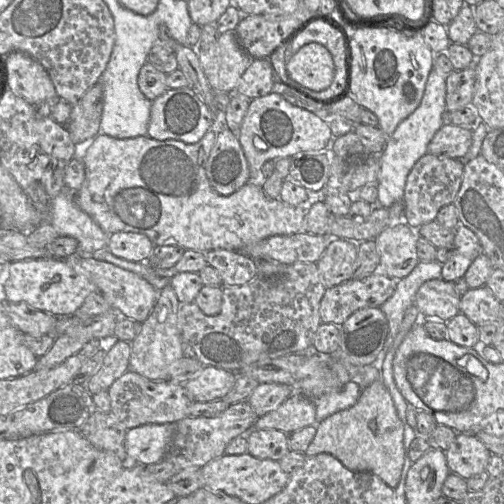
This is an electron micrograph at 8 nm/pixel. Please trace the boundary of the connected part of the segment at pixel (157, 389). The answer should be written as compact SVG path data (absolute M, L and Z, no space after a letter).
M130 369L115 380L107 391L111 412L127 430L142 424L177 423L187 417L187 410L192 403L183 384L170 379L150 380Z

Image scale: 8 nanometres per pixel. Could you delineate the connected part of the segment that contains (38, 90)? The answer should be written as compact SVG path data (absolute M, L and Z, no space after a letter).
M22 52L4 55L6 88L29 104L57 98L55 87L45 68Z

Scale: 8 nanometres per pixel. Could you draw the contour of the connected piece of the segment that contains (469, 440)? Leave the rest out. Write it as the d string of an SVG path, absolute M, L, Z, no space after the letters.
M460 433L445 455L450 472L467 479L486 470L492 453L474 434Z

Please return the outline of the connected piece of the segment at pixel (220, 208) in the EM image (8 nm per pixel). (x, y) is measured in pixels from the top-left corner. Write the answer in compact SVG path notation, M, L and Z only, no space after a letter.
M209 130L205 135L194 144L187 144L179 140L156 140L148 135L137 136L134 138L117 139L104 134L98 134L93 138L90 146L82 158L85 166L85 180L80 189L75 193L75 200L86 214L88 214L108 235L116 232L135 232L146 235L155 246L162 246L165 244L175 244L185 250L195 250L206 254L210 250L227 249L236 252L242 252L247 246L254 244L265 238L276 235L293 235L300 233L303 220L306 216L304 210L299 206L290 206L279 198L268 197L261 186L247 183L231 195L220 195L215 192L207 179L204 163L206 162L212 147L217 138L217 133Z

